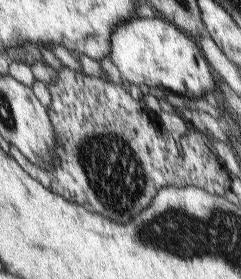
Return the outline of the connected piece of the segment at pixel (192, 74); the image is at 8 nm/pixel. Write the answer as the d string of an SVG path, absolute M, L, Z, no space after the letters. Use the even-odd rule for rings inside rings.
M163 17L126 20L115 28L111 38L109 58L121 73L123 82L143 88L155 87L187 98L204 98L205 92L214 92L215 78L199 46L181 32L177 25ZM187 76L187 88L185 88Z

